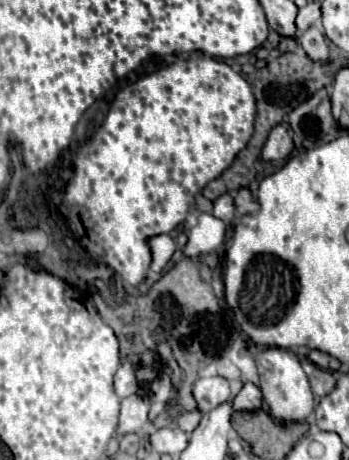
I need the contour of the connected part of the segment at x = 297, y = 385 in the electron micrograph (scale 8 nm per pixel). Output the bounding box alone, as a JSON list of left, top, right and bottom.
[259,347,313,423]

